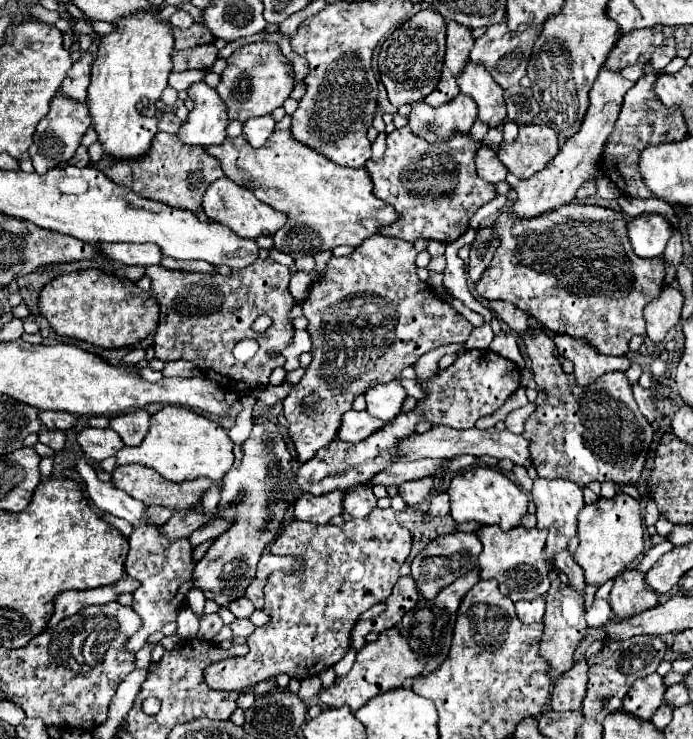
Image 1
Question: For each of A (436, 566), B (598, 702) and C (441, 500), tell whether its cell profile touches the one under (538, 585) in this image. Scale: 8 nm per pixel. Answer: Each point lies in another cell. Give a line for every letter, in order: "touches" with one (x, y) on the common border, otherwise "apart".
A: touches (481, 546)
B: apart
C: apart

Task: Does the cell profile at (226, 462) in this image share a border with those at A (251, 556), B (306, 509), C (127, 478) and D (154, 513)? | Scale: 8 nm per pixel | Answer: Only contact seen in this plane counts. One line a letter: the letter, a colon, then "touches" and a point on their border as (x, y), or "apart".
A: touches (232, 464)
B: apart
C: touches (167, 478)
D: apart

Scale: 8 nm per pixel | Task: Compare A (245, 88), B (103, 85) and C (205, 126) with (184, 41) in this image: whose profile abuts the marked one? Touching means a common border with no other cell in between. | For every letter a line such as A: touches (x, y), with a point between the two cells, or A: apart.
A: apart
B: touches (173, 39)
C: apart

